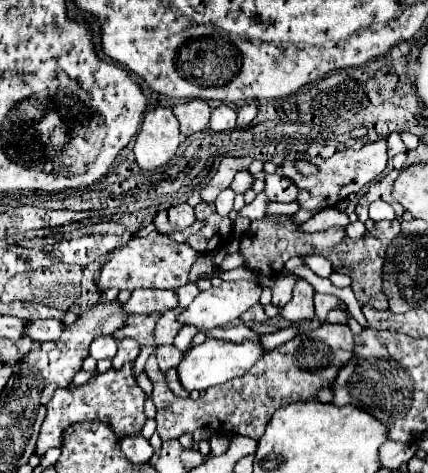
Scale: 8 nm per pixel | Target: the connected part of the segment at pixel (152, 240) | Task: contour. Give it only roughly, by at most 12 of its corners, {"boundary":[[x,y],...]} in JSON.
{"boundary":[[162,233],[134,237],[98,287],[178,289],[201,254]]}

